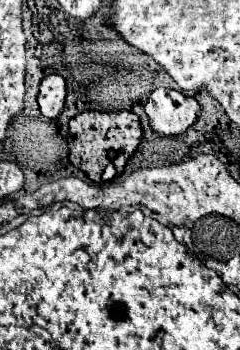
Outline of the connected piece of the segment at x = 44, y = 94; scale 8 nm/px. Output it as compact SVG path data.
M47 75L41 81L37 103L39 103L39 111L45 117L55 119L61 115L65 103L65 81L61 75Z

